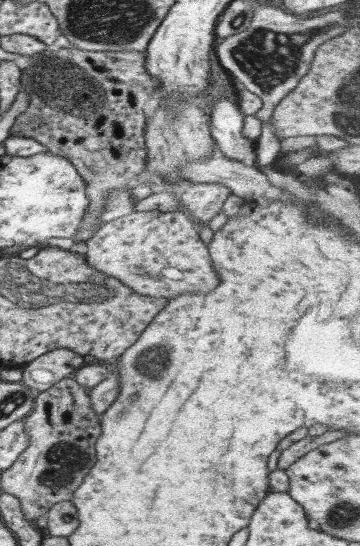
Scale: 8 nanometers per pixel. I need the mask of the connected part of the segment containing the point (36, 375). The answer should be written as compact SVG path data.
M64 347L54 349L27 364L22 370L21 382L37 394L73 375L82 363L84 358L79 353Z

